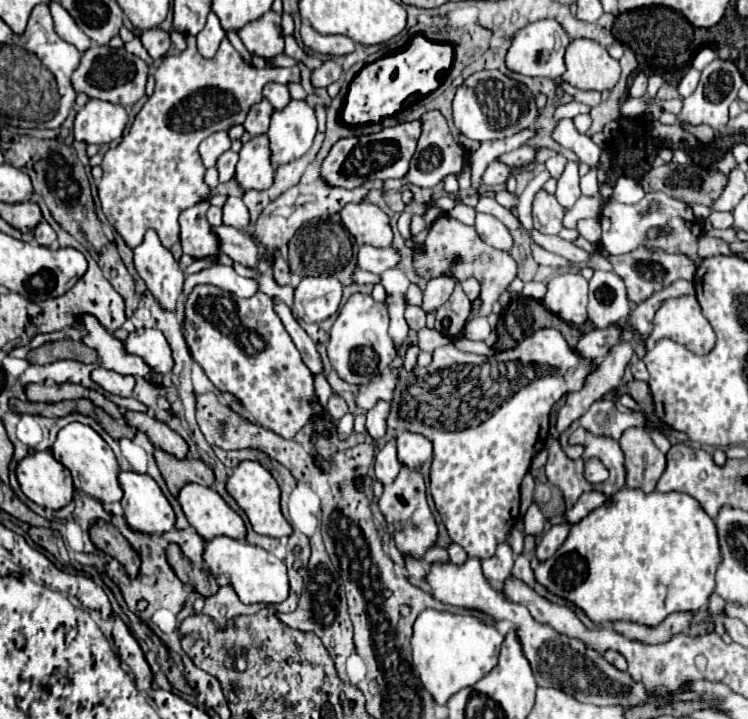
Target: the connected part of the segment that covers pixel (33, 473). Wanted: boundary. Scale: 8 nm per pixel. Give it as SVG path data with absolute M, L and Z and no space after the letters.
M49 450L27 454L15 472L23 494L35 504L59 510L71 502L71 472L67 472Z

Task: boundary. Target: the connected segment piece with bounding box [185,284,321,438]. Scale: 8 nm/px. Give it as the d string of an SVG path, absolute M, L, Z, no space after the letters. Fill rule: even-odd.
M195 286L185 302L185 342L207 378L219 390L235 394L255 424L293 438L311 420L311 412L321 416L313 374L299 360L299 352L275 316L267 294L237 298L217 286ZM311 396L315 396L315 404L307 404Z

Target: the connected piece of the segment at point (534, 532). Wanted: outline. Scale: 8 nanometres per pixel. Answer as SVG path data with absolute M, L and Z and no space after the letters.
M531 504L531 508L527 510L527 514L523 516L523 534L531 534L531 536L539 536L545 528L545 516L541 514L541 510L537 508L537 504Z

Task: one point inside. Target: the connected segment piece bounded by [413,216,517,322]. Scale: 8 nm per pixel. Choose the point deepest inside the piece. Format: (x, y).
(453, 249)

